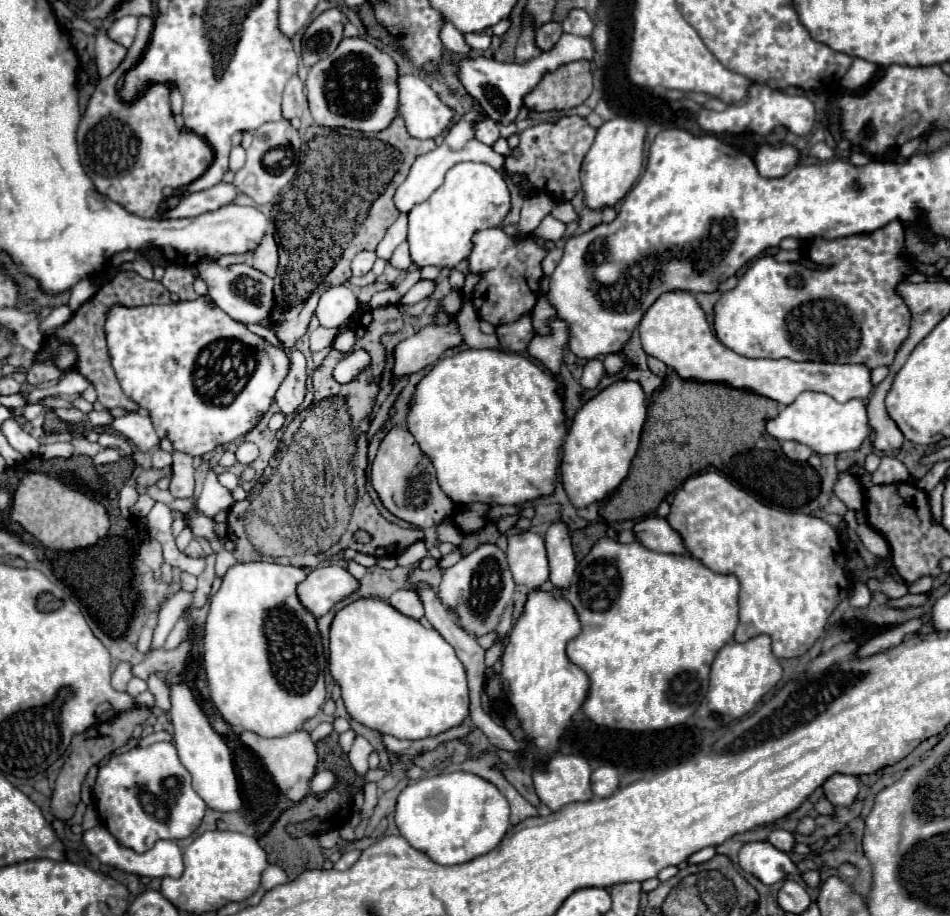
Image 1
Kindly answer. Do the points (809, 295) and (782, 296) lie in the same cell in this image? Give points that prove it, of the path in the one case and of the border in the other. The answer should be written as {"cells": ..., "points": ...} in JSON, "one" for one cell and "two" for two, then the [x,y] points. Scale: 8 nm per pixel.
{"cells":"one","points":[[795,299]]}

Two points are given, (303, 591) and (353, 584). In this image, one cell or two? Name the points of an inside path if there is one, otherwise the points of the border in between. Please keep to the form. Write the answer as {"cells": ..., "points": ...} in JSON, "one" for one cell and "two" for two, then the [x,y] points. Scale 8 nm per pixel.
{"cells":"one","points":[[328,592]]}

